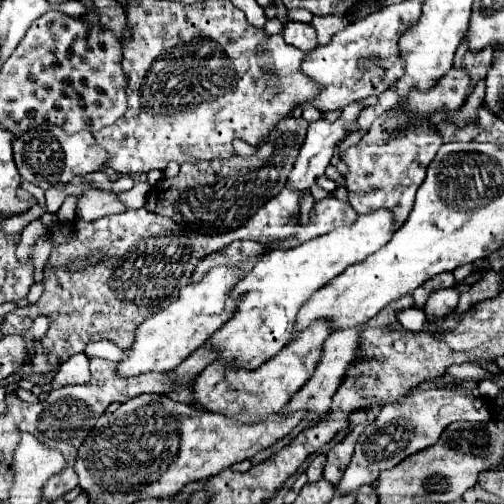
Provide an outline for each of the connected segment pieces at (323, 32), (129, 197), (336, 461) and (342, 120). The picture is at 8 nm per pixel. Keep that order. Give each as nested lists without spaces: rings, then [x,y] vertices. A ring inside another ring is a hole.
[[[314,17],[312,19],[312,27],[316,29],[318,41],[322,41],[322,43],[328,43],[332,39],[332,35],[336,35],[346,25],[348,25],[346,17]]]
[[[136,183],[130,191],[122,191],[122,193],[116,193],[116,197],[128,207],[128,209],[132,209],[132,207],[142,207],[144,205],[144,201],[146,201],[146,195],[148,195],[148,191],[150,191],[150,183]]]
[[[368,411],[368,419],[366,419],[364,423],[360,423],[360,425],[356,425],[338,445],[334,445],[334,447],[326,453],[326,457],[328,457],[328,463],[326,463],[326,467],[324,467],[324,479],[326,479],[326,481],[336,483],[336,481],[340,479],[340,475],[344,473],[344,469],[346,469],[350,457],[352,457],[354,443],[356,443],[356,439],[358,439],[358,435],[364,431],[366,425],[374,423],[374,419],[376,419],[374,413]]]
[[[356,101],[356,103],[350,103],[348,107],[344,107],[342,113],[340,113],[340,117],[338,117],[336,121],[320,119],[320,121],[316,121],[316,123],[310,123],[306,141],[304,141],[304,145],[302,145],[302,149],[300,149],[300,155],[298,155],[298,159],[296,159],[294,163],[294,169],[292,169],[290,177],[288,177],[288,187],[292,187],[294,191],[300,191],[300,189],[310,189],[310,187],[316,183],[316,177],[326,171],[326,167],[328,167],[328,163],[330,163],[332,155],[334,155],[336,145],[344,139],[344,135],[346,135],[346,125],[352,123],[352,121],[356,121],[362,109],[364,109],[364,105],[362,105],[360,101]]]

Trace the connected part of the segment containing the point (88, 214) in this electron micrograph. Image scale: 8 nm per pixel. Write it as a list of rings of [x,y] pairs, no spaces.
[[[92,187],[76,197],[76,217],[82,221],[96,221],[104,215],[120,213],[124,209],[126,207],[114,197],[112,191],[102,191]]]

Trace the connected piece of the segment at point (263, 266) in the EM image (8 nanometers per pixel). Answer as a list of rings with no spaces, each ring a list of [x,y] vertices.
[[[376,209],[358,219],[352,225],[334,229],[322,237],[306,241],[290,249],[274,249],[248,271],[248,275],[236,285],[236,295],[246,293],[234,311],[232,319],[224,323],[212,335],[212,347],[220,349],[220,357],[236,367],[256,369],[260,363],[276,355],[288,341],[296,325],[296,315],[302,305],[326,283],[338,277],[346,267],[364,261],[378,251],[394,235],[396,215],[388,209]]]

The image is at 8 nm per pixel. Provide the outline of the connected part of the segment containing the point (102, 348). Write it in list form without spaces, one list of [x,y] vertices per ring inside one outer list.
[[[100,339],[100,341],[88,343],[86,349],[84,349],[86,357],[102,357],[102,359],[108,359],[108,361],[120,361],[120,359],[124,359],[124,351],[126,349],[118,347],[110,339]]]

